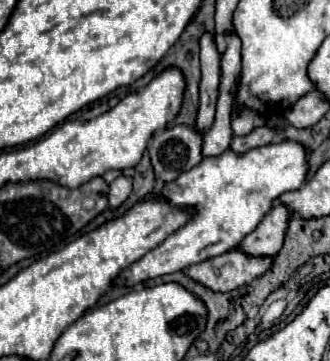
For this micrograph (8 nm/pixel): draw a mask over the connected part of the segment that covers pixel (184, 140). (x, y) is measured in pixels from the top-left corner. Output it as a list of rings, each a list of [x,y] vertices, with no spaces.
[[[189,126],[163,128],[149,142],[149,156],[155,178],[161,182],[175,180],[181,172],[191,170],[201,162],[201,134]]]

